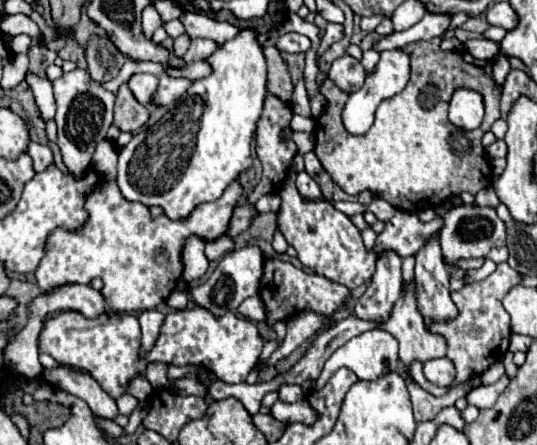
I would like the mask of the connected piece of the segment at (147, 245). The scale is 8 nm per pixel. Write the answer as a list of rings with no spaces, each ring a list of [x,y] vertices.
[[[239,180],[231,182],[227,186],[227,190],[223,192],[223,196],[215,202],[203,202],[199,204],[187,218],[181,220],[171,220],[165,214],[153,218],[149,208],[139,204],[139,202],[129,202],[123,198],[117,182],[101,182],[95,186],[95,190],[87,196],[85,200],[85,208],[87,208],[87,222],[79,228],[79,230],[63,230],[63,228],[55,228],[45,242],[45,256],[39,262],[39,268],[35,272],[37,276],[37,284],[43,292],[53,290],[57,286],[63,284],[89,284],[93,278],[101,278],[103,280],[103,288],[101,294],[107,302],[107,306],[113,312],[135,312],[135,310],[151,310],[157,304],[165,302],[167,296],[171,294],[171,290],[175,288],[175,284],[181,278],[183,272],[183,262],[181,262],[181,252],[183,246],[187,242],[189,236],[199,236],[205,242],[217,240],[221,236],[227,234],[229,230],[229,222],[231,222],[231,214],[233,208],[237,206],[239,198],[243,196],[243,186]]]

